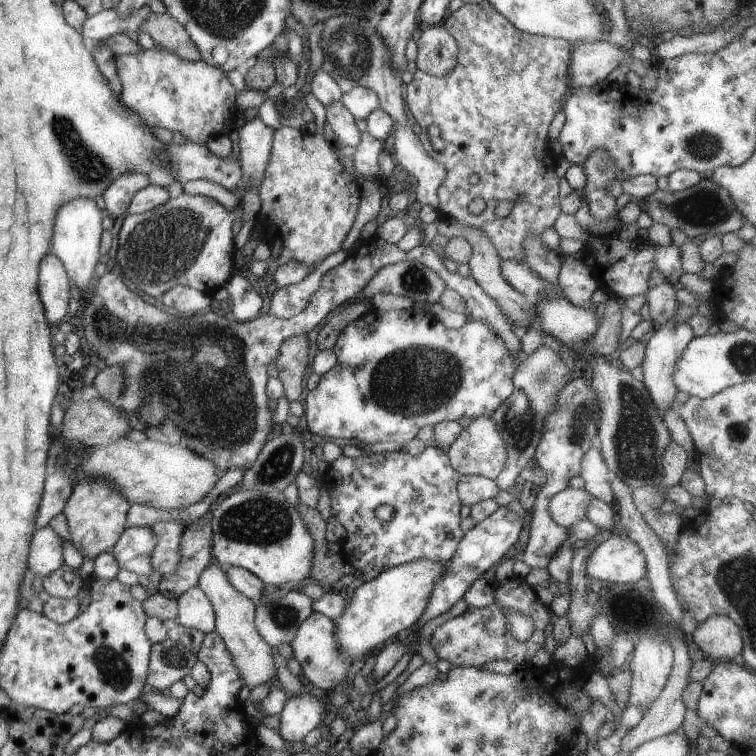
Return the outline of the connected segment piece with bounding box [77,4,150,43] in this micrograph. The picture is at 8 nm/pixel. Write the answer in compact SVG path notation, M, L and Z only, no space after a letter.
M147 4L137 7L126 15L120 15L112 7L88 16L77 32L87 43L103 41L115 33L128 33L133 36L149 13Z

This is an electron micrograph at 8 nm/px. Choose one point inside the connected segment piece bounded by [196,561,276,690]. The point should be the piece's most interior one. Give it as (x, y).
(233, 613)

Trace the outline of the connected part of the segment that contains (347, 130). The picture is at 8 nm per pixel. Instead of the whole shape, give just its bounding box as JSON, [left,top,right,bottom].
[325,99,360,146]

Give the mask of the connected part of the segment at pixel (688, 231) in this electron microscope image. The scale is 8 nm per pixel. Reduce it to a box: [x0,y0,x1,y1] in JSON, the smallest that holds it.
[637,174,745,240]

